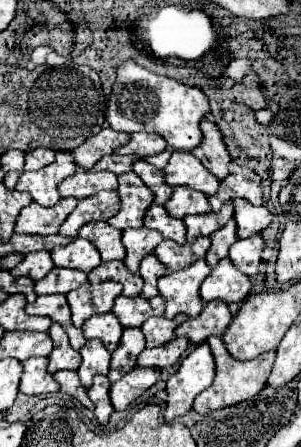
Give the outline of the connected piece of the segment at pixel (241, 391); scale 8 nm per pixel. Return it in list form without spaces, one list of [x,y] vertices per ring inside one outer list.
[[[210,337],[208,345],[210,345],[212,355],[216,359],[216,377],[214,377],[214,383],[194,399],[194,411],[196,413],[208,413],[208,411],[214,411],[214,409],[236,405],[240,401],[252,399],[254,395],[258,395],[264,389],[266,379],[272,371],[274,359],[276,359],[276,351],[266,351],[266,353],[262,353],[260,357],[256,357],[252,361],[238,361],[228,353],[228,349],[224,347],[222,337]]]

